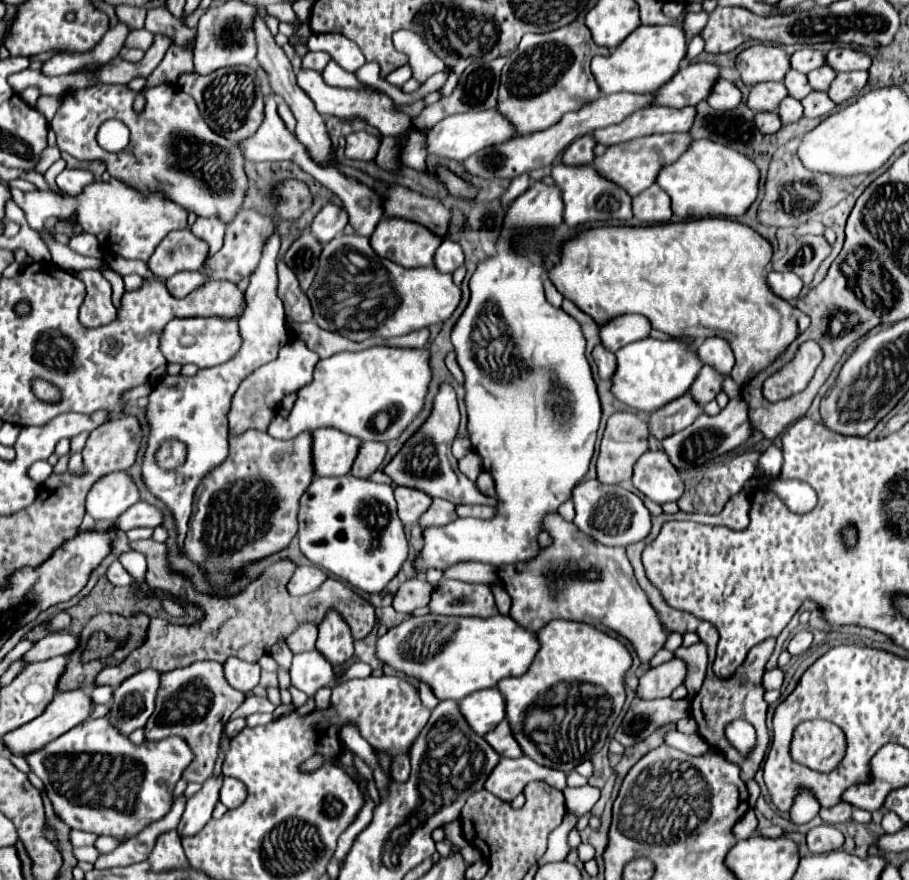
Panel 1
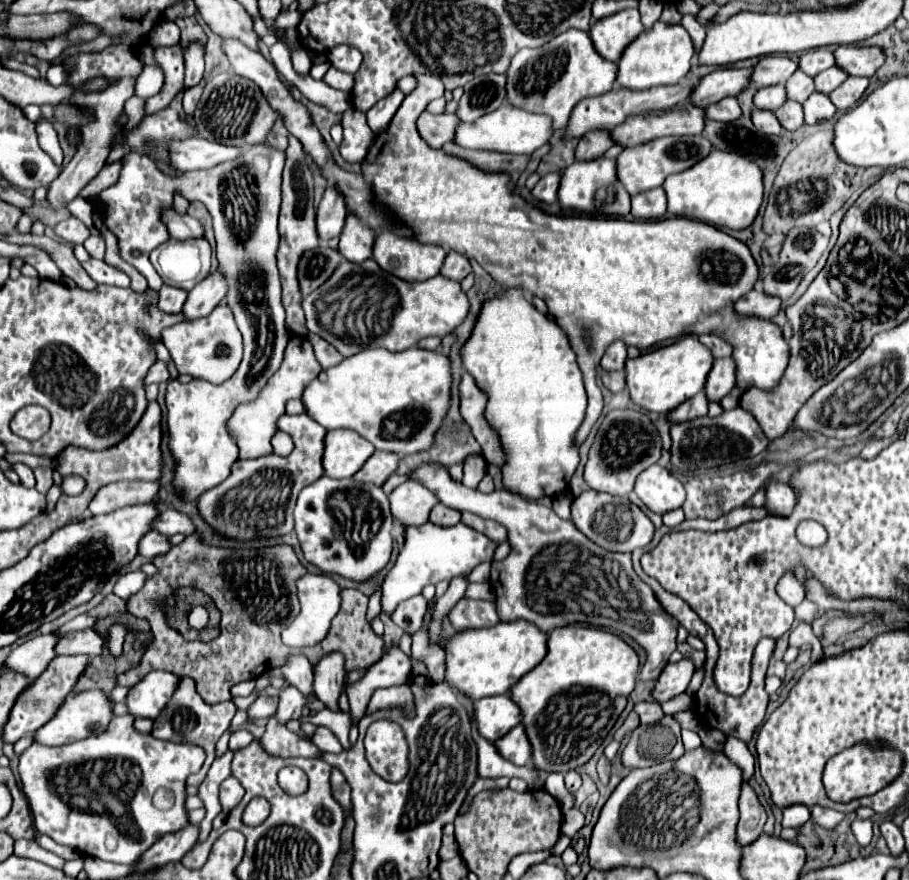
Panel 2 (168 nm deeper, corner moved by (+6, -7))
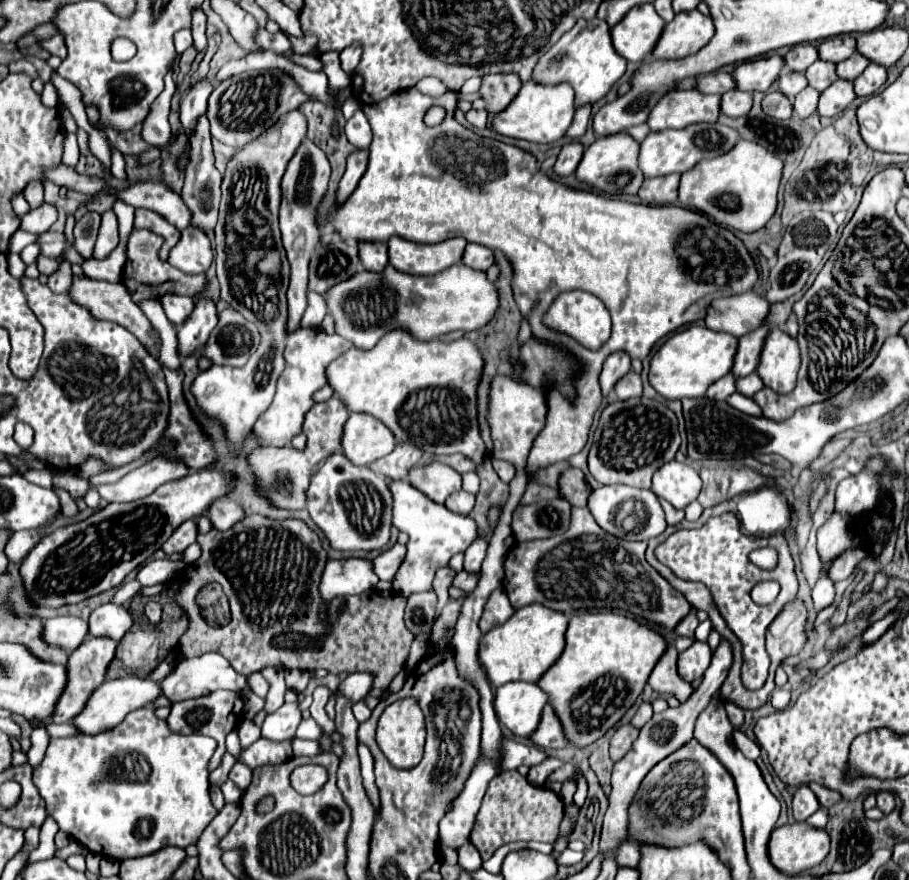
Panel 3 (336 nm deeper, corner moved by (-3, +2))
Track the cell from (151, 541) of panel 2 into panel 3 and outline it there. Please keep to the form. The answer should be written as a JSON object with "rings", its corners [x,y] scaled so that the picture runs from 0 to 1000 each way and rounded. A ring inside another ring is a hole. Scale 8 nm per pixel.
{"rings":[[[204,591],[186,609],[186,614],[179,618],[179,627],[182,630],[199,630],[206,620],[210,620],[215,616],[215,609],[217,609],[217,595],[215,595],[215,591]]]}

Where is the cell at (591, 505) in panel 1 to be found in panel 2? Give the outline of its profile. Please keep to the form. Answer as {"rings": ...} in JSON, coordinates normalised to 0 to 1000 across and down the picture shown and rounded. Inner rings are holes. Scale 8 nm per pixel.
{"rings":[[[651,556],[631,567],[629,592],[649,615],[664,622],[667,626],[697,626],[702,622],[711,622],[719,608],[717,592],[691,565],[675,565]]]}

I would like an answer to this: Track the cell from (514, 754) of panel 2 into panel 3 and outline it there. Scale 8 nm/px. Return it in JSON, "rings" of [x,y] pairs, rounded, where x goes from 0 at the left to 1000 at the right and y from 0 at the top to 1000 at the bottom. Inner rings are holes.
{"rings":[[[600,800],[600,807],[595,811],[595,820],[593,820],[591,830],[582,836],[582,841],[593,850],[622,850],[624,848],[617,823],[604,800]]]}

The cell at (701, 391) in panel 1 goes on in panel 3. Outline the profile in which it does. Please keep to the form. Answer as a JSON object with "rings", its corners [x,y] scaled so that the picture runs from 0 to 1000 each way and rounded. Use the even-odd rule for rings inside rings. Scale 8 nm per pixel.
{"rings":[[[837,370],[820,382],[813,384],[813,393],[811,393],[811,402],[809,402],[809,409],[806,409],[806,420],[804,425],[815,430],[815,427],[822,427],[826,423],[831,423],[833,414],[835,414],[835,400],[837,400],[837,393],[839,393],[839,386],[844,382],[844,370]]]}

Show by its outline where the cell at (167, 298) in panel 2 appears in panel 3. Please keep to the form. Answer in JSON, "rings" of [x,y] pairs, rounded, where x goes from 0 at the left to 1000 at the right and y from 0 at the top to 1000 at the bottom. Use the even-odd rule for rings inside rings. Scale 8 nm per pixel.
{"rings":[[[188,332],[188,334],[177,336],[175,343],[177,343],[184,361],[186,361],[195,373],[204,366],[204,361],[206,361],[206,359],[210,357],[210,352],[212,352],[212,339],[210,339],[210,336],[197,336],[197,334],[190,334],[190,332]]]}

